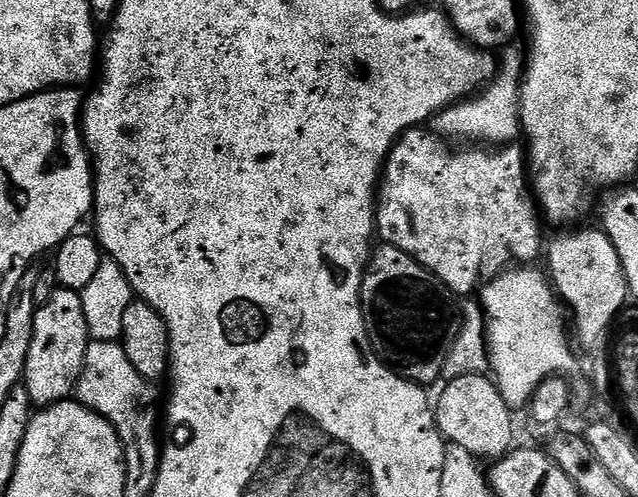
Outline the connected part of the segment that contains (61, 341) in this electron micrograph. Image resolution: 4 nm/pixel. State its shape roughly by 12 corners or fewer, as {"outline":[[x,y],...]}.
{"outline":[[79,292],[35,310],[24,376],[35,408],[75,394],[91,342]]}

